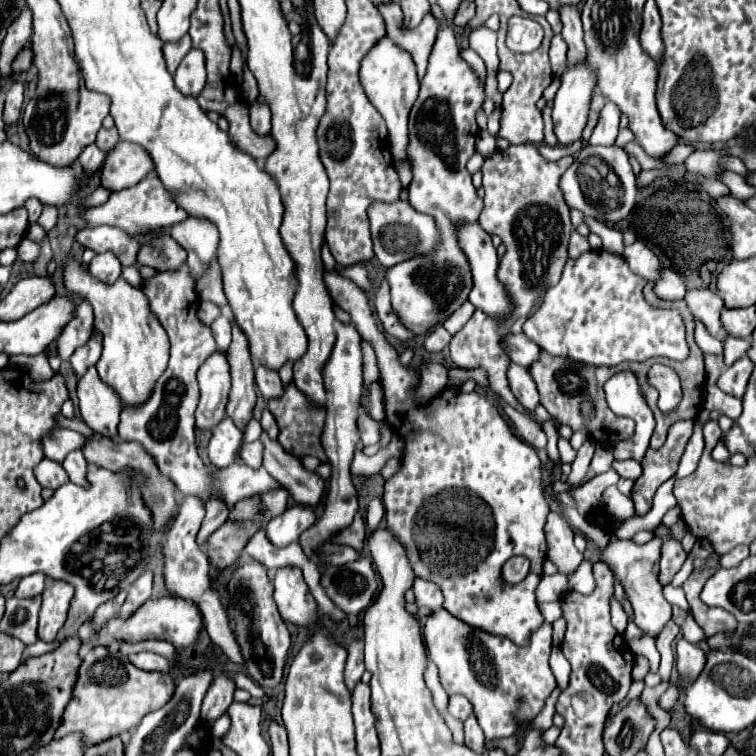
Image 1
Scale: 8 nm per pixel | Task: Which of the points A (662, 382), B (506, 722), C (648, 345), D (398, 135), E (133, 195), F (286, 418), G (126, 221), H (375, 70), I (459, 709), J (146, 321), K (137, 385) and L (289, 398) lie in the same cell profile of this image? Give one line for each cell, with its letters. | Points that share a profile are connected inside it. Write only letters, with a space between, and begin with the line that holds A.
A
B
C
D H
E G
F L
I
J K

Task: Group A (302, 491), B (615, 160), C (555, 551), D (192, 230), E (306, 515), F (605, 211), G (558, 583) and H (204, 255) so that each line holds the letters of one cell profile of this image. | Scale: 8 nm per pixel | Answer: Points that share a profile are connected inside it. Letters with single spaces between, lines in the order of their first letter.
A
B F
C
D H
E
G

